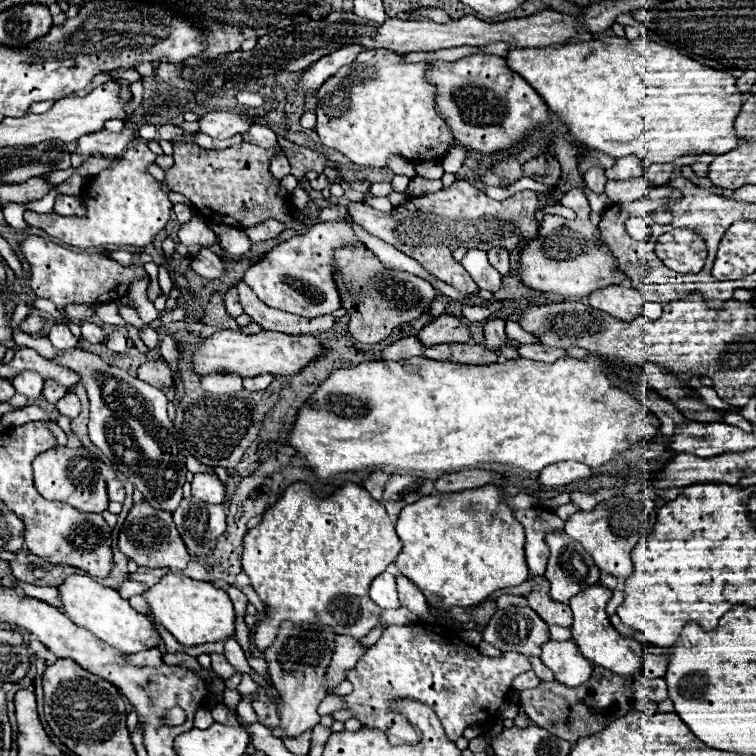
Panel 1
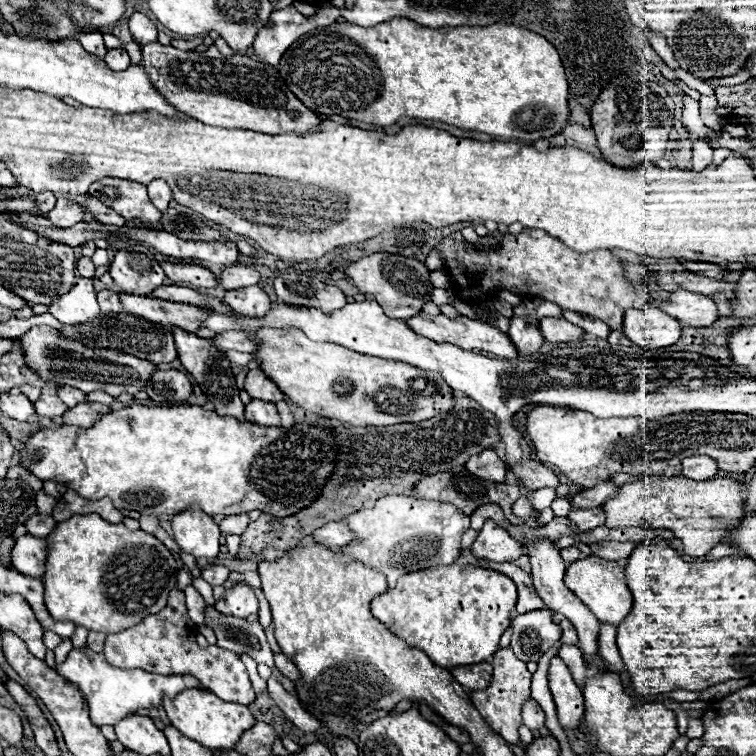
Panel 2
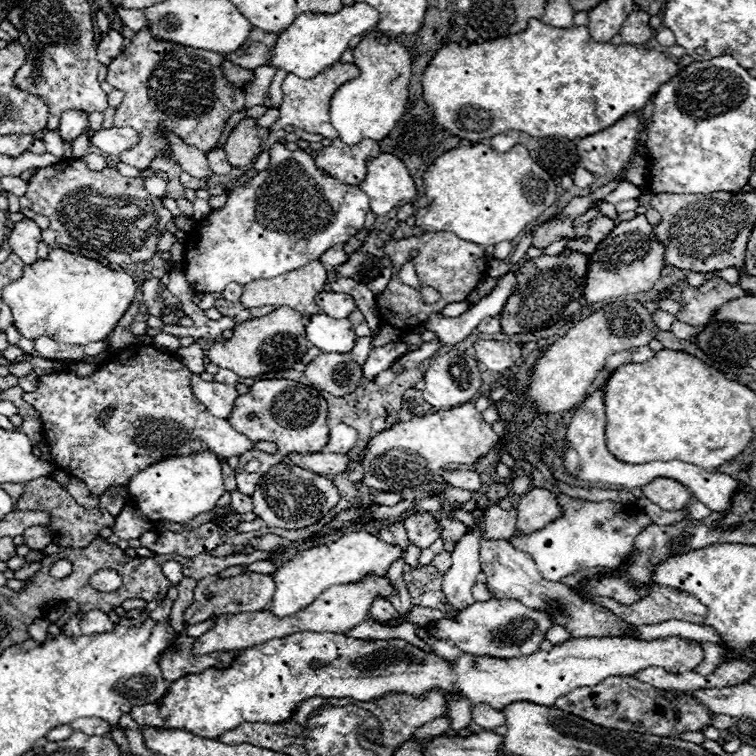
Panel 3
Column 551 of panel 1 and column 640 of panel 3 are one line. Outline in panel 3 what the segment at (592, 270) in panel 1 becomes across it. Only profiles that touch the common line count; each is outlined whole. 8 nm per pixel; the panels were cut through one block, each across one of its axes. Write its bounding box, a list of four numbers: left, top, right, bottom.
[582,214,664,302]

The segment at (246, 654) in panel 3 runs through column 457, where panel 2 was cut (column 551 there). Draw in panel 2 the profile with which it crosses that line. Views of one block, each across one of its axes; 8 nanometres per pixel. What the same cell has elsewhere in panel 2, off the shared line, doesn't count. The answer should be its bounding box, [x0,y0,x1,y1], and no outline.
[548,656,584,728]

